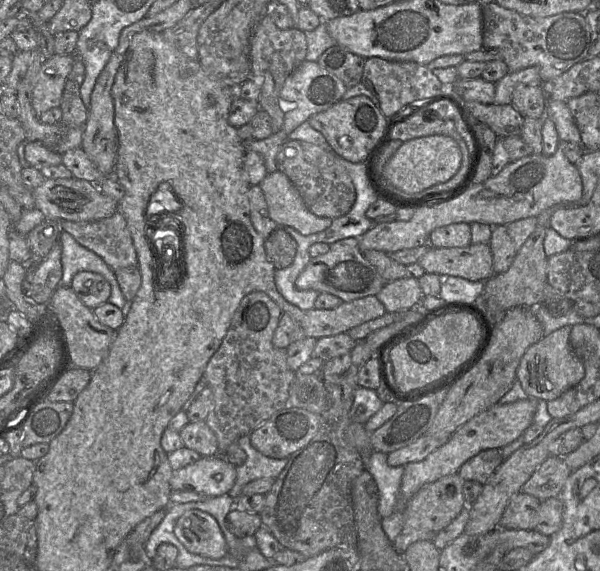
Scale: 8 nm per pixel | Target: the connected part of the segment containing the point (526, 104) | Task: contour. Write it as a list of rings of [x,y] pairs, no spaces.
[[[519,84],[513,91],[511,104],[523,117],[543,119],[547,96],[542,86]]]

